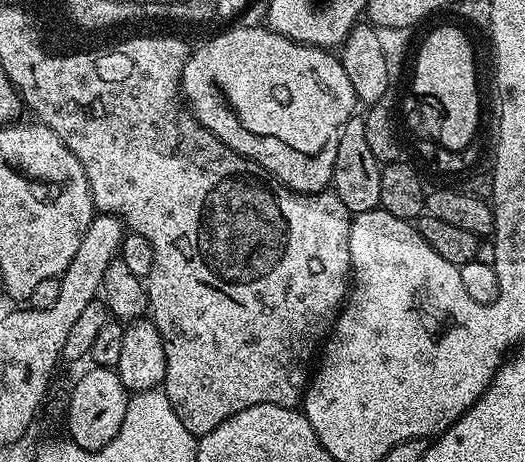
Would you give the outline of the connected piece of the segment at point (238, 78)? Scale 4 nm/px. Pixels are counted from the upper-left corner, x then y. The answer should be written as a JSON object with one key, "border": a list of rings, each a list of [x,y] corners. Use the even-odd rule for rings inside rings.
{"border":[[[261,25],[232,26],[225,32],[218,33],[213,40],[208,40],[205,44],[198,45],[197,48],[195,45],[191,49],[186,66],[182,70],[180,90],[187,107],[196,117],[196,121],[206,130],[210,130],[226,146],[230,146],[230,150],[234,150],[248,160],[254,161],[258,166],[262,166],[271,176],[276,177],[281,184],[286,185],[293,192],[309,194],[323,192],[331,185],[334,158],[338,158],[338,138],[342,134],[342,126],[346,126],[346,122],[358,108],[354,86],[339,59],[331,51],[316,48],[312,44],[299,44],[298,41],[292,40],[289,36],[283,36],[273,32],[271,28]]]}

